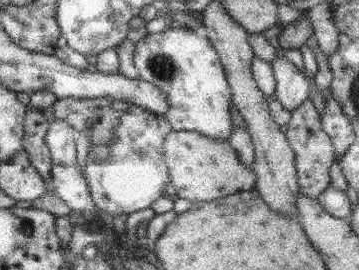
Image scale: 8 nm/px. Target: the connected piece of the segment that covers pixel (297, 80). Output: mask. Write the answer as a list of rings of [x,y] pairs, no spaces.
[[[281,54],[271,62],[276,77],[276,99],[284,108],[294,111],[310,99],[310,83],[300,69]]]

